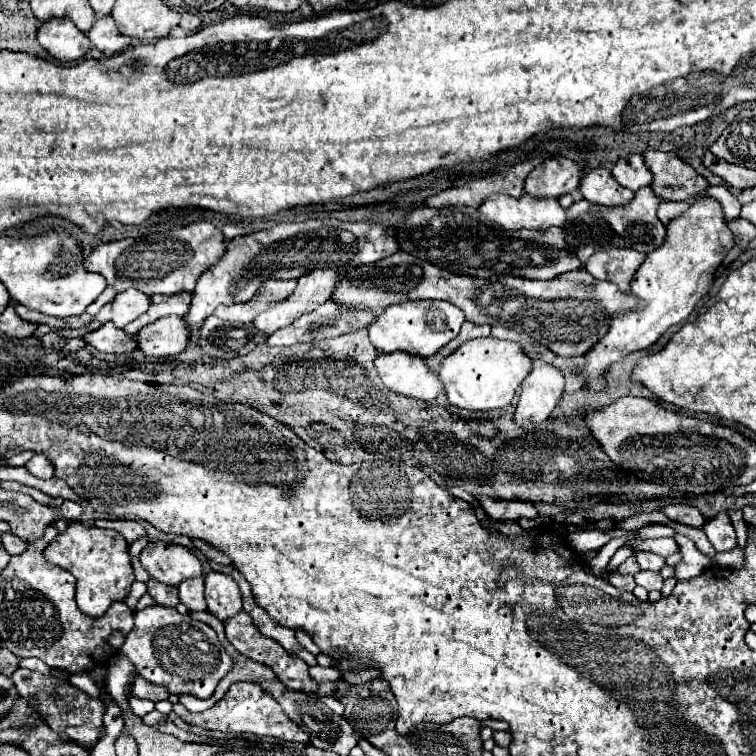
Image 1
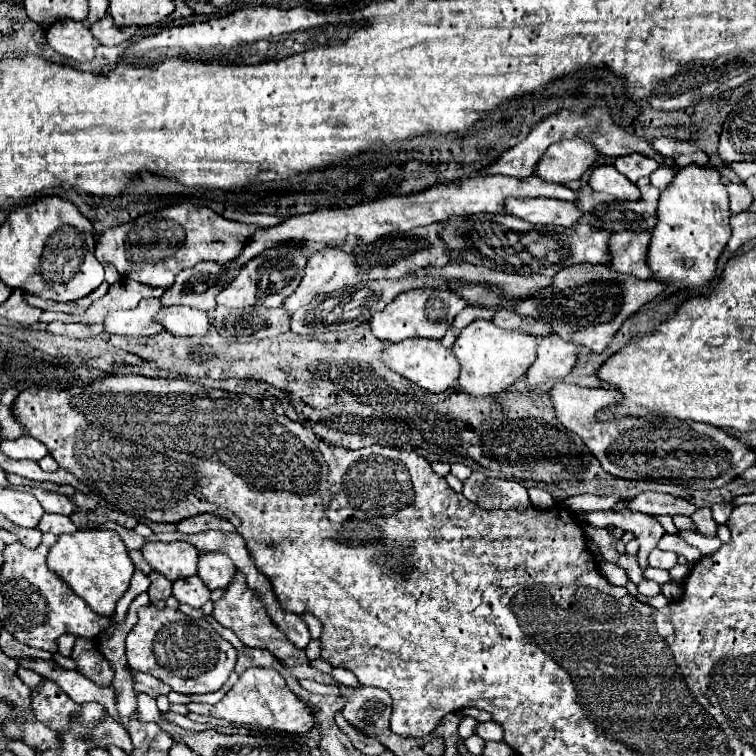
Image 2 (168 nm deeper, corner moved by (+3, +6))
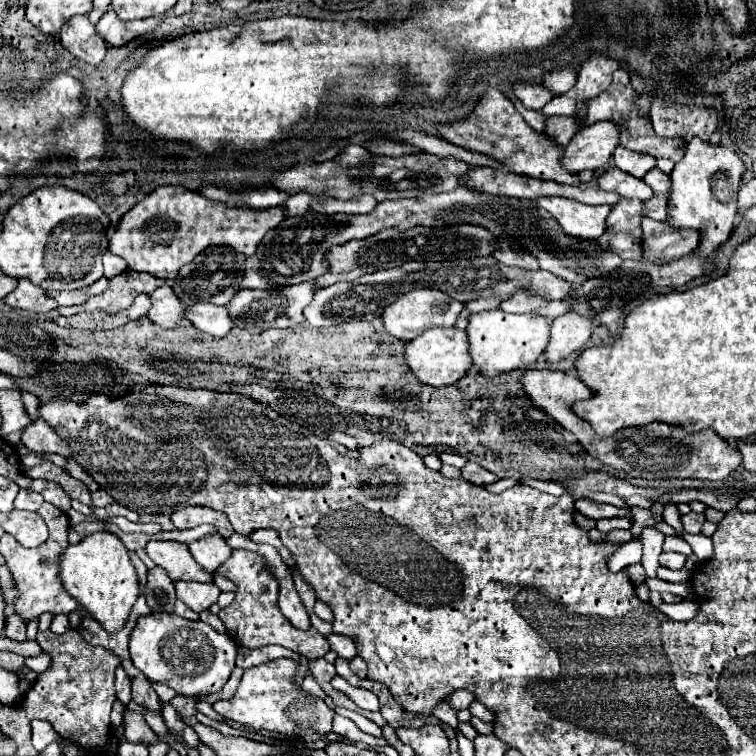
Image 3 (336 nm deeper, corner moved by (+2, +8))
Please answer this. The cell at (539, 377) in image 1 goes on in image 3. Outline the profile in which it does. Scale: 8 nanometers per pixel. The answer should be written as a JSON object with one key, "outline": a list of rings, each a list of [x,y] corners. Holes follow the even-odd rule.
{"outline":[[[566,312],[552,322],[550,342],[544,350],[548,364],[558,364],[574,352],[580,352],[592,334],[592,320],[580,318],[578,314]]]}

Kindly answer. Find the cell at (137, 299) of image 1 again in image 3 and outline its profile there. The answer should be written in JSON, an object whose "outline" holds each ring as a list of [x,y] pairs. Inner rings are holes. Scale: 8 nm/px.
{"outline":[[[124,270],[122,274],[118,274],[110,280],[108,288],[102,294],[90,298],[82,306],[66,308],[66,316],[78,314],[78,312],[94,312],[94,310],[102,310],[106,314],[116,314],[116,312],[126,310],[128,306],[132,306],[136,296],[148,294],[162,284],[166,284],[166,282],[160,280],[160,278],[154,278],[150,274]]]}

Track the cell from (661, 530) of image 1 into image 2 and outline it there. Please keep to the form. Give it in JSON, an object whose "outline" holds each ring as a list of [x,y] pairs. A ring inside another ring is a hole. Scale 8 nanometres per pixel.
{"outline":[[[597,510],[597,512],[579,512],[581,518],[597,528],[603,526],[617,526],[621,530],[629,530],[635,535],[641,548],[637,554],[639,566],[645,566],[645,560],[649,556],[649,552],[657,546],[657,542],[661,540],[661,536],[665,534],[663,526],[649,514],[643,512],[633,512],[633,510]]]}

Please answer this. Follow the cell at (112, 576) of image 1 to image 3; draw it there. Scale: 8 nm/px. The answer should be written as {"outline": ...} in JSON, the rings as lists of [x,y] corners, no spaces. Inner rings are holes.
{"outline":[[[94,532],[82,538],[78,544],[70,544],[60,554],[60,580],[66,592],[86,608],[108,632],[124,626],[130,608],[134,606],[140,586],[136,570],[130,562],[130,552],[122,540],[110,532]]]}

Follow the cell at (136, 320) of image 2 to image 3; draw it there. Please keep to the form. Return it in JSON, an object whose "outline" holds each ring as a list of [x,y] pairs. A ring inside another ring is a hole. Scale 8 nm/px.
{"outline":[[[160,286],[158,290],[150,292],[152,306],[146,312],[146,318],[152,324],[158,324],[162,328],[178,328],[178,326],[188,326],[188,320],[184,318],[184,304],[172,294],[170,286]]]}

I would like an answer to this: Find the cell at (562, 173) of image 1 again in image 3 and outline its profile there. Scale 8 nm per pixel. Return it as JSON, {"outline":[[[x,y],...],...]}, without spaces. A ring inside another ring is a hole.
{"outline":[[[598,122],[584,126],[562,150],[560,166],[572,174],[582,170],[602,170],[610,164],[612,150],[618,146],[616,126],[612,122]]]}

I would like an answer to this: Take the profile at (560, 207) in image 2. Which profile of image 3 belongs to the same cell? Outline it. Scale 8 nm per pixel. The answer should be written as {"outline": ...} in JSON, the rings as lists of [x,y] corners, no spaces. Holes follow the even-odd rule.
{"outline":[[[548,196],[548,198],[536,198],[536,206],[548,210],[552,218],[560,224],[560,228],[576,238],[598,238],[606,230],[606,216],[610,214],[610,206],[590,206],[580,204],[576,200],[560,198],[560,196]]]}

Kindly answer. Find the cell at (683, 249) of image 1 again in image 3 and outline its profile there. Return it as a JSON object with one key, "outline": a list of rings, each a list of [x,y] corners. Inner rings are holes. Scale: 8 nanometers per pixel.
{"outline":[[[692,140],[686,146],[684,158],[674,166],[668,192],[668,218],[672,228],[692,228],[698,230],[700,242],[694,250],[696,258],[708,258],[716,248],[720,248],[732,234],[738,212],[736,194],[740,188],[740,178],[744,172],[744,162],[734,150],[724,146],[712,146],[708,142]]]}

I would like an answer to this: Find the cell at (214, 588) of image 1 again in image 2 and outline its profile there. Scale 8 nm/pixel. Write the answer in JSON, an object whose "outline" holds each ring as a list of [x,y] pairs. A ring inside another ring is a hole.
{"outline":[[[223,552],[199,554],[199,578],[205,582],[209,590],[227,588],[235,572],[237,572],[235,564],[231,562],[231,558],[223,556]]]}

